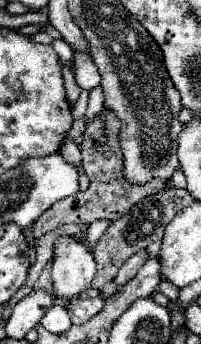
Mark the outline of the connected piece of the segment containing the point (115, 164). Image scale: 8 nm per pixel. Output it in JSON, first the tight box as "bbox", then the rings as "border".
{"bbox":[32,108,170,238],"border":[[[102,108],[102,112],[96,114],[88,122],[86,132],[82,136],[80,150],[82,150],[84,172],[90,178],[90,186],[88,186],[88,190],[80,190],[78,194],[58,200],[54,206],[50,206],[50,210],[46,210],[46,214],[42,214],[42,218],[38,218],[38,222],[34,222],[34,226],[32,226],[34,238],[40,238],[64,224],[86,224],[88,226],[94,220],[110,220],[110,222],[118,220],[142,198],[162,192],[164,188],[170,188],[170,182],[162,182],[162,178],[152,178],[146,184],[126,182],[126,178],[122,174],[124,158],[122,158],[122,150],[118,144],[118,134],[120,134],[120,122],[118,122],[118,116],[114,116],[114,110],[110,110],[110,108]]]}

